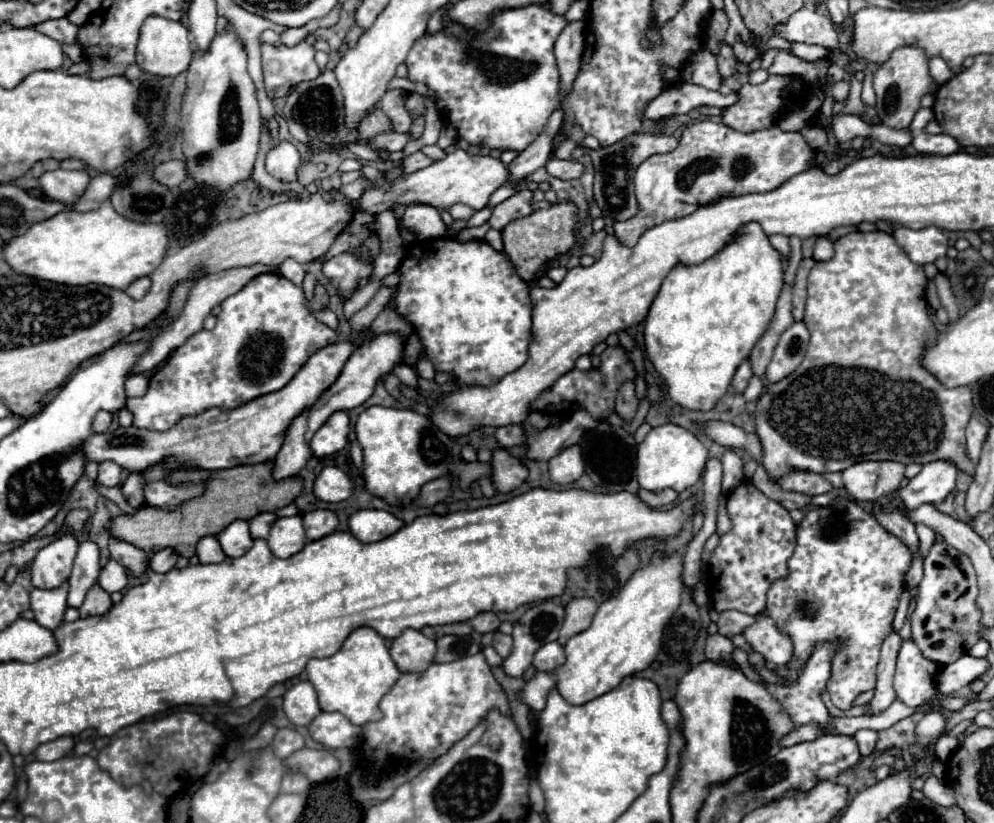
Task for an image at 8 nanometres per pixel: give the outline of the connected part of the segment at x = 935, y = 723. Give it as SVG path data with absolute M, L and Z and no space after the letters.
M930 711L924 715L924 719L918 723L916 727L916 735L918 735L918 745L926 747L928 753L932 755L932 743L940 737L942 729L944 729L944 717L940 711Z

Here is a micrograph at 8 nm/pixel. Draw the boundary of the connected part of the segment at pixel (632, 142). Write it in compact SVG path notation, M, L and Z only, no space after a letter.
M636 133L628 135L628 139L622 139L618 145L612 147L602 147L598 151L590 151L592 165L594 165L594 199L598 207L602 209L604 217L614 217L614 219L630 219L638 211L638 203L634 197L634 183L630 171L636 171L644 159L656 155L656 153L668 153L678 145L678 139L672 135L664 133Z

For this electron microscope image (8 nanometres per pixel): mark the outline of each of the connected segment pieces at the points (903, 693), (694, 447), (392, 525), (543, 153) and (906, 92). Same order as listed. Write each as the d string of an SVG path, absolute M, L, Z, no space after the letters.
M904 641L898 653L894 691L908 707L918 707L936 695L938 665L924 659L914 641Z
M676 423L654 427L646 435L646 439L638 445L638 453L636 453L638 483L642 489L648 489L652 493L660 493L666 487L682 493L684 489L690 489L700 479L706 459L708 459L708 449L688 429Z
M362 509L348 517L350 533L356 535L360 543L374 543L386 539L388 535L394 535L402 525L404 523L392 513L378 509Z
M554 111L544 133L540 133L540 137L528 149L524 149L512 163L508 163L508 183L526 179L538 167L544 167L544 163L550 159L550 153L554 151L552 139L560 131L560 127L562 127L562 111Z
M898 47L874 73L876 113L882 125L892 129L906 129L920 109L920 99L930 93L934 79L928 71L928 55L920 47Z

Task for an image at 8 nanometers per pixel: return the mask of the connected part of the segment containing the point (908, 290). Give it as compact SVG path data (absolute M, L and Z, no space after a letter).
M884 231L848 233L834 243L834 249L836 249L836 255L830 261L816 263L808 275L808 299L806 299L804 325L810 331L810 343L808 343L806 357L792 375L766 387L766 391L760 395L758 405L756 405L756 435L762 443L762 459L760 459L762 467L768 471L768 475L772 475L772 479L778 481L788 471L812 471L812 473L844 471L846 467L850 467L854 463L862 463L862 461L898 461L904 465L908 465L908 463L924 465L928 461L944 459L944 461L950 461L952 465L956 465L958 471L974 475L976 463L972 463L972 459L968 459L968 455L964 451L964 429L966 429L966 423L974 409L972 407L972 391L970 391L970 387L948 389L942 383L938 383L936 377L920 365L920 357L924 353L928 339L932 339L936 335L936 327L930 321L928 309L926 309L928 303L924 297L924 287L926 287L928 277L924 275L924 269L920 265L912 263L908 259L908 255L904 253L904 249L894 241L894 237Z

